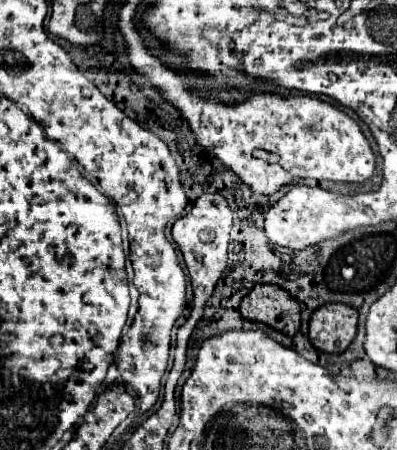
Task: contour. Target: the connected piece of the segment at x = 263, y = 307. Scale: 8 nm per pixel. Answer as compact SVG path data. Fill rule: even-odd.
M255 284L243 298L239 310L243 318L273 326L287 336L293 336L299 330L299 302L281 286Z

